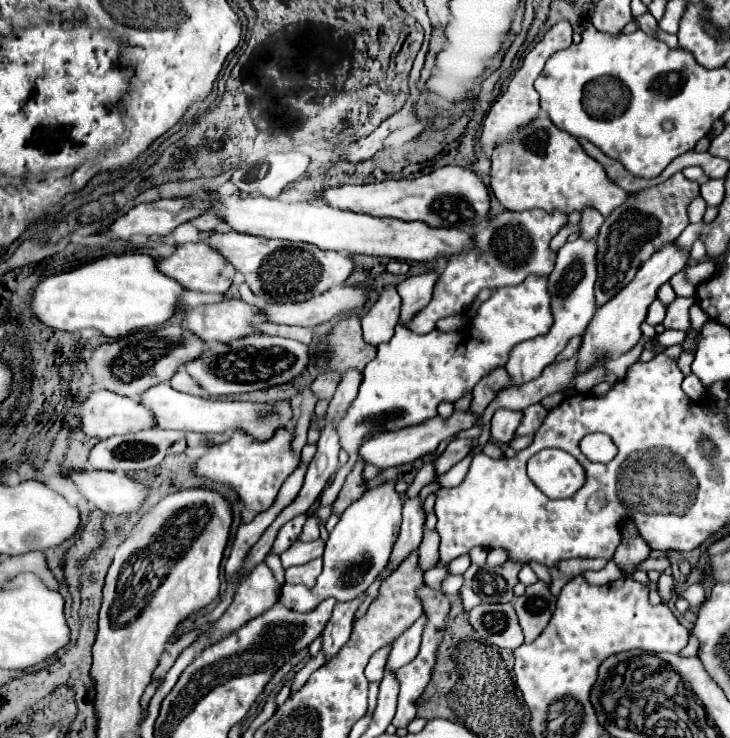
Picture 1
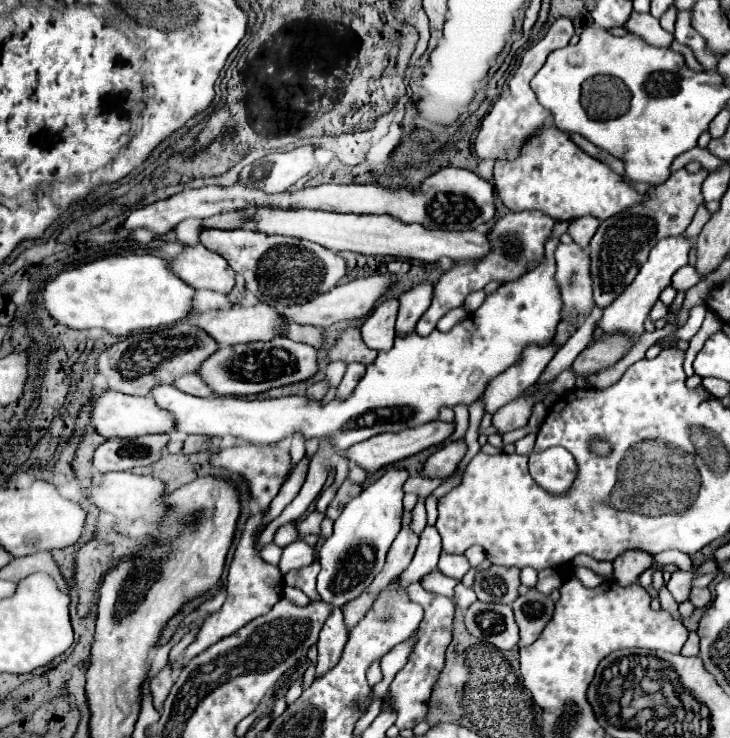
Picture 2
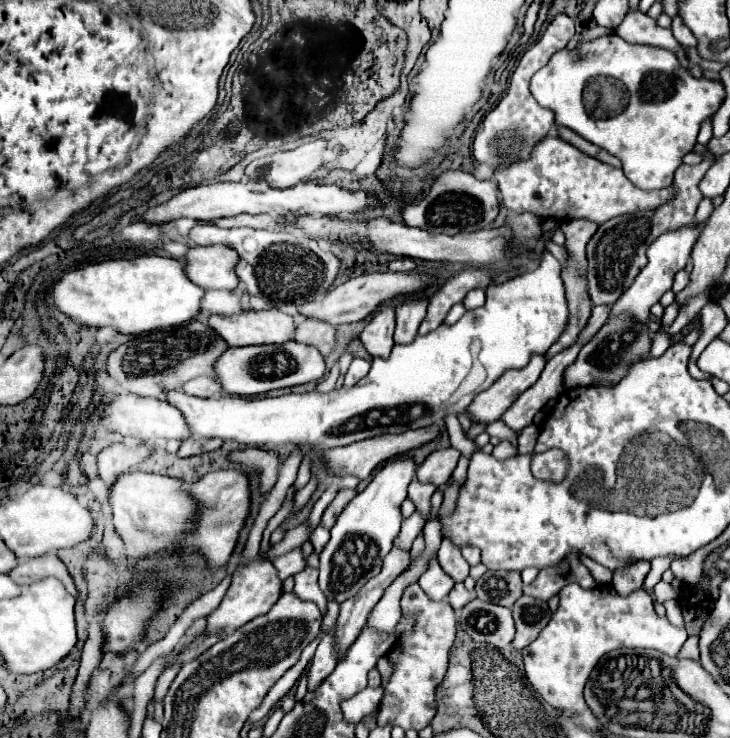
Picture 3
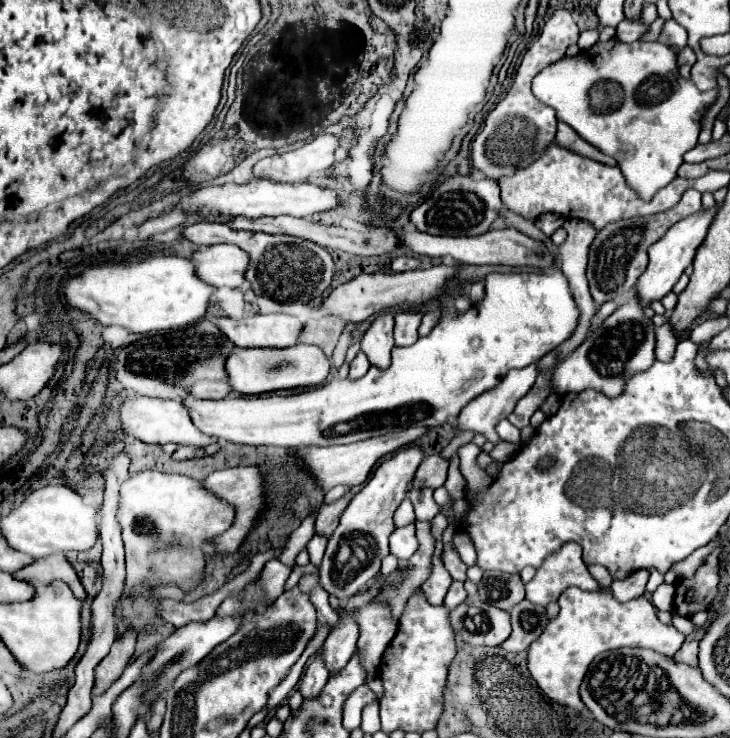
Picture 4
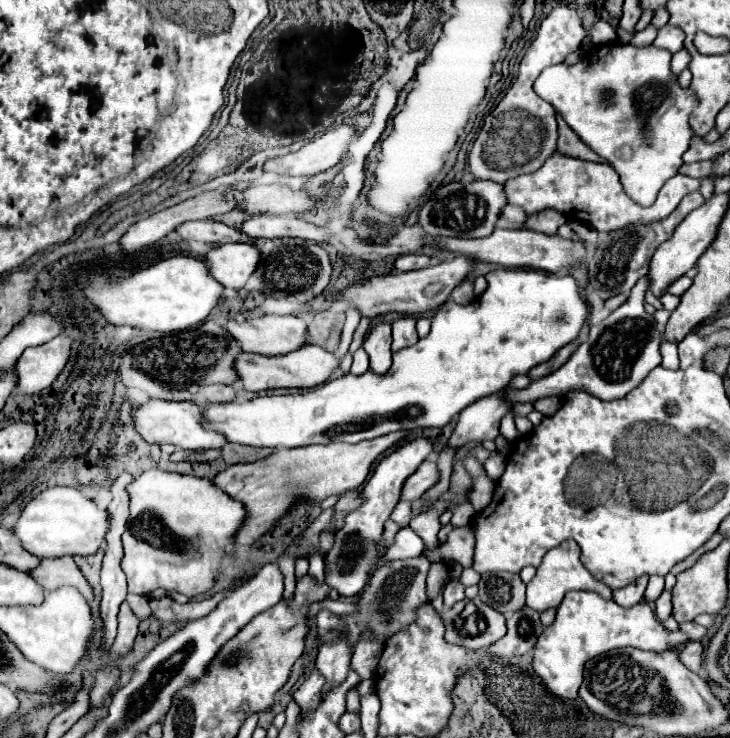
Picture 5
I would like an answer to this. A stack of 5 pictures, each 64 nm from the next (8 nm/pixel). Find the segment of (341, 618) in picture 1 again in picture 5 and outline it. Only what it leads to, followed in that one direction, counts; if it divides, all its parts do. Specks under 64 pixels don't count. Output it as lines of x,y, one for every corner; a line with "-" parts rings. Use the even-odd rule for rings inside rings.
312,670
308,680
292,694
294,702
300,706
300,716
314,710
320,704
320,700
322,700
322,696
320,696
322,684
324,684
324,678
316,670

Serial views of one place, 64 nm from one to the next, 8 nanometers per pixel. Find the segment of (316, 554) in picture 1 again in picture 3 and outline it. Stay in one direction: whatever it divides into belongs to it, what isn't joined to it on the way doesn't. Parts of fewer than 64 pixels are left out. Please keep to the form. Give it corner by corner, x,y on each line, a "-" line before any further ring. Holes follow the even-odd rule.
294,548
288,554
272,560
272,564
274,564
276,572
278,572
278,578
284,582
288,576
294,576
296,572
300,572
306,566
306,560
302,558
300,548

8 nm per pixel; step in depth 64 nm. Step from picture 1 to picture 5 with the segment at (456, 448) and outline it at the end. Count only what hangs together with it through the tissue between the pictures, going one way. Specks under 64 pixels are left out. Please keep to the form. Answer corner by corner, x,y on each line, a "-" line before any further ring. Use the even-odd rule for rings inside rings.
430,460
422,462
420,468
404,482
400,500
408,500
408,502
418,500
428,488
432,488
438,482
438,478
440,478
440,474
438,474
436,462
430,462

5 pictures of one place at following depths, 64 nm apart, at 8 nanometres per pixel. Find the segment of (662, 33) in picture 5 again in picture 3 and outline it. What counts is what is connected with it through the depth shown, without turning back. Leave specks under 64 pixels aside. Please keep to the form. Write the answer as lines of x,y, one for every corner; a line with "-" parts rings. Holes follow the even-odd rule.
674,16
672,18
672,26
670,26
670,30
672,30
672,34
674,34
674,38
682,44
682,46
696,46
696,38
692,36
692,32
684,26
684,22
678,18
678,16

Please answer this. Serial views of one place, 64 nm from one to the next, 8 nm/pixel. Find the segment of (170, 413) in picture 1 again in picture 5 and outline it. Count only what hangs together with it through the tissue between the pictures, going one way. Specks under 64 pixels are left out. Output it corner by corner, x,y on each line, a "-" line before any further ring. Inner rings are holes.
500,268
486,274
486,280
488,288
480,296
480,302
474,298
470,304
460,306
448,300
434,314
430,334
418,340
414,346
394,354
394,364
386,376
374,372
364,372
360,376
346,374
302,394
258,396
246,402
202,406
204,426
222,432
228,442
270,448
298,448
330,442
354,444
398,430
446,426
472,402
504,392
516,374
526,374
530,368
548,362
560,348
574,342
588,322
590,306
582,298
580,286
570,274
548,274
528,268

